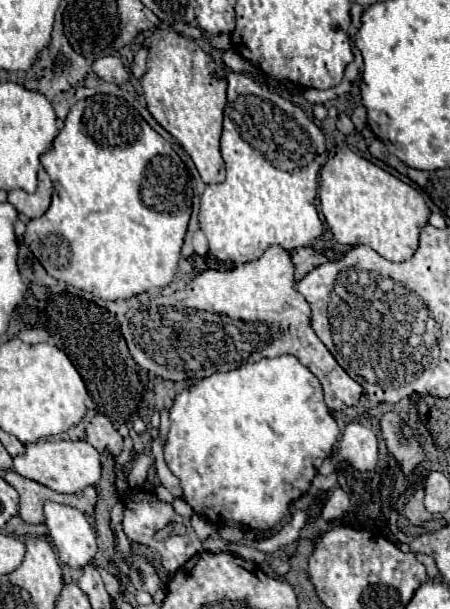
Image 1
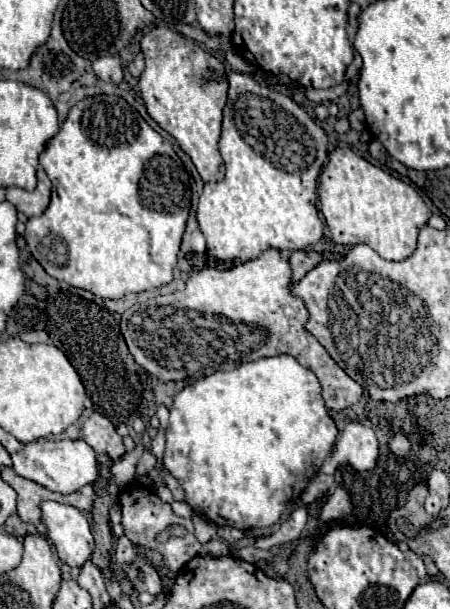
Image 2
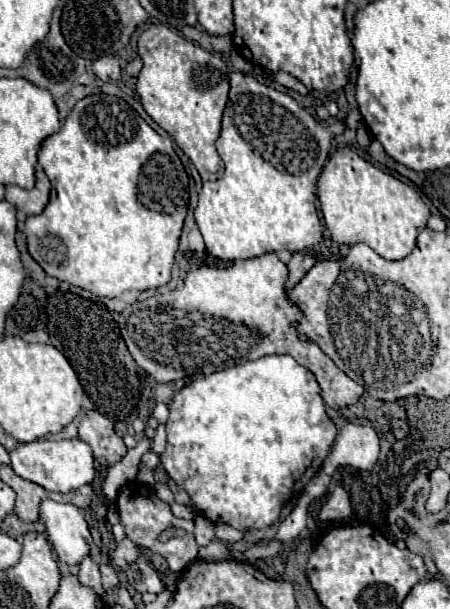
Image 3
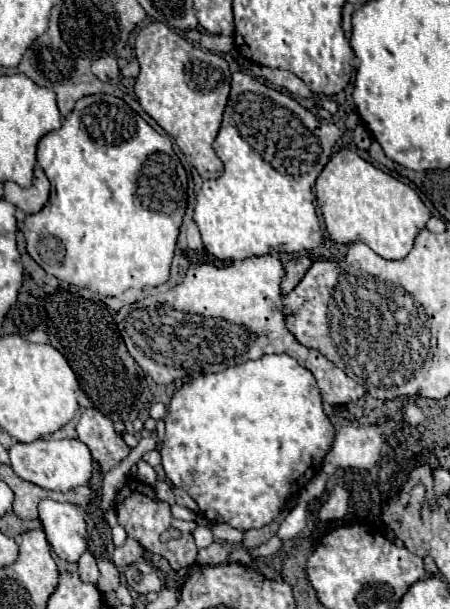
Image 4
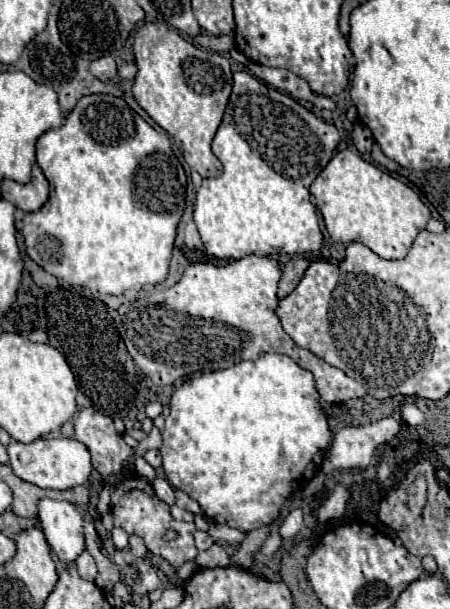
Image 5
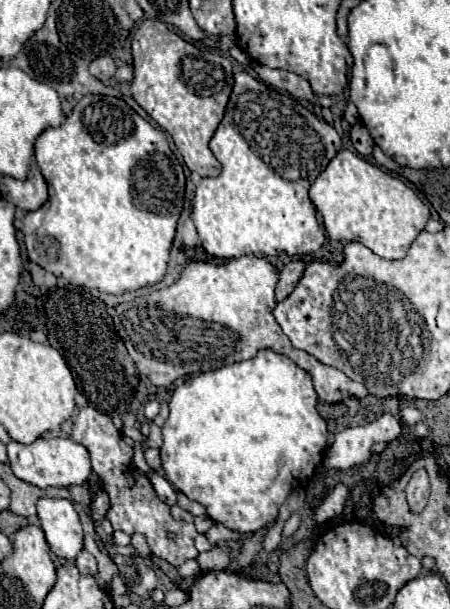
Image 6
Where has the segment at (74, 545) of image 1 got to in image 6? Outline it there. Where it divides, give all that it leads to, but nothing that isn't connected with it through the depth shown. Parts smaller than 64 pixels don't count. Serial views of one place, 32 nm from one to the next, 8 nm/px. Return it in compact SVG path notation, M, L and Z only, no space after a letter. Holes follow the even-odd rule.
M40 498L36 508L50 550L58 558L76 558L82 550L82 524L74 504L64 498Z

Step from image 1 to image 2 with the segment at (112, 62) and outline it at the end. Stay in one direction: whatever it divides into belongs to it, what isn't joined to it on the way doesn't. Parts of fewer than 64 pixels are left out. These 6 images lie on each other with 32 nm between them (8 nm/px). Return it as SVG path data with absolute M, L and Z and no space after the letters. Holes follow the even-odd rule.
M104 56L104 58L98 58L94 64L92 64L96 76L104 82L114 82L114 84L120 84L124 80L124 72L122 72L122 64L120 64L120 58L116 56Z

